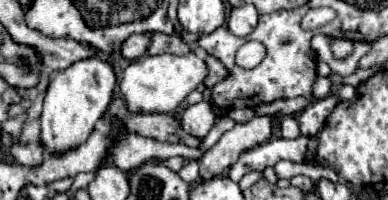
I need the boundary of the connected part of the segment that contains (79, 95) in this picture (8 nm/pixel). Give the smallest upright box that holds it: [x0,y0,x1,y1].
[40,57,116,153]

